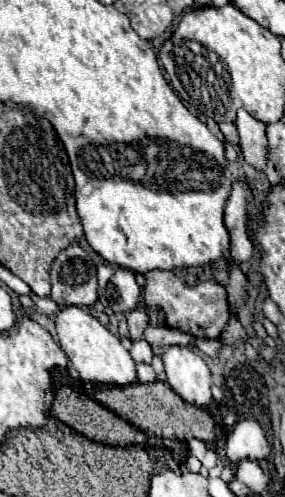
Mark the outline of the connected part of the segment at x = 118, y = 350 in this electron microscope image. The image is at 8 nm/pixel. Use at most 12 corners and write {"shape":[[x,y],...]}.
{"shape":[[80,307],[56,315],[58,343],[86,383],[126,387],[136,363]]}

